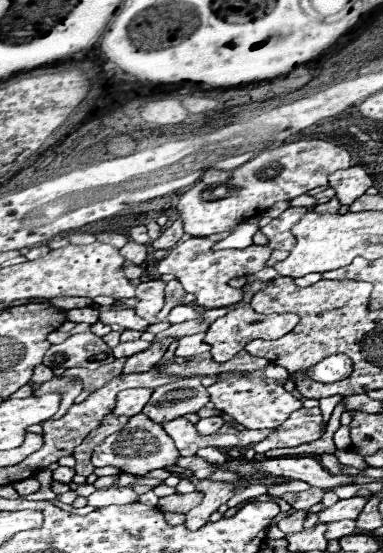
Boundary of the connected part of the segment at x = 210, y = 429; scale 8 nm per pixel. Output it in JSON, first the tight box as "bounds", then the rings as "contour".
{"bounds":[196,416,224,434],"contour":[[[214,416],[214,418],[202,418],[196,424],[196,428],[198,428],[200,434],[214,434],[222,424],[224,424],[224,420],[220,416]]]}

